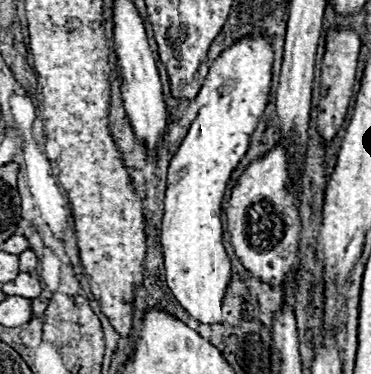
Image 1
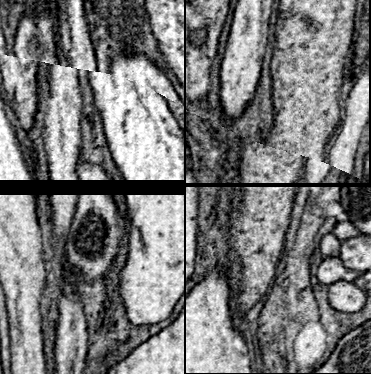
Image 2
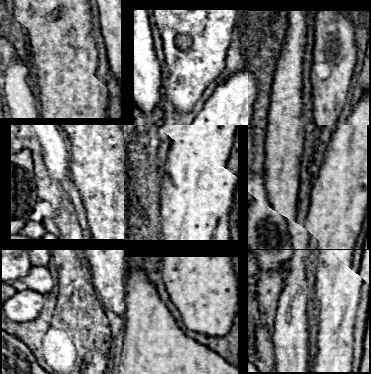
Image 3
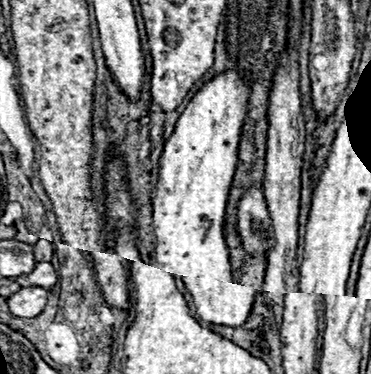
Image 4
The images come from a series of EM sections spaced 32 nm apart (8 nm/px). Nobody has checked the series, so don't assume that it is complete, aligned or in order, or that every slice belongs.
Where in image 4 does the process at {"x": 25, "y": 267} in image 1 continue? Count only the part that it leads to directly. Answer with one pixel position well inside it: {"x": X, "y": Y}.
{"x": 43, "y": 250}

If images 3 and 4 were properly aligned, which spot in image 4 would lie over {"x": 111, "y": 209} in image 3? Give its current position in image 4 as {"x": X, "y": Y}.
{"x": 81, "y": 212}

